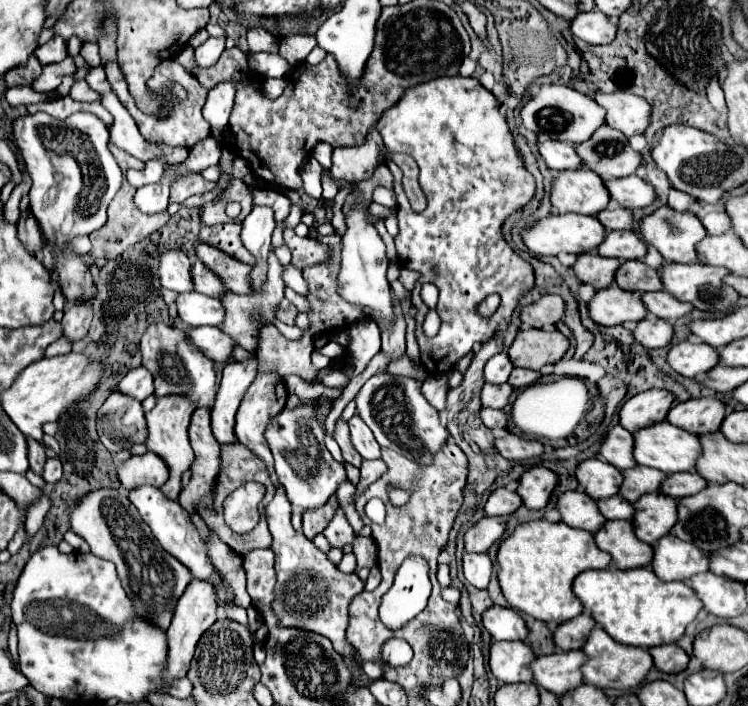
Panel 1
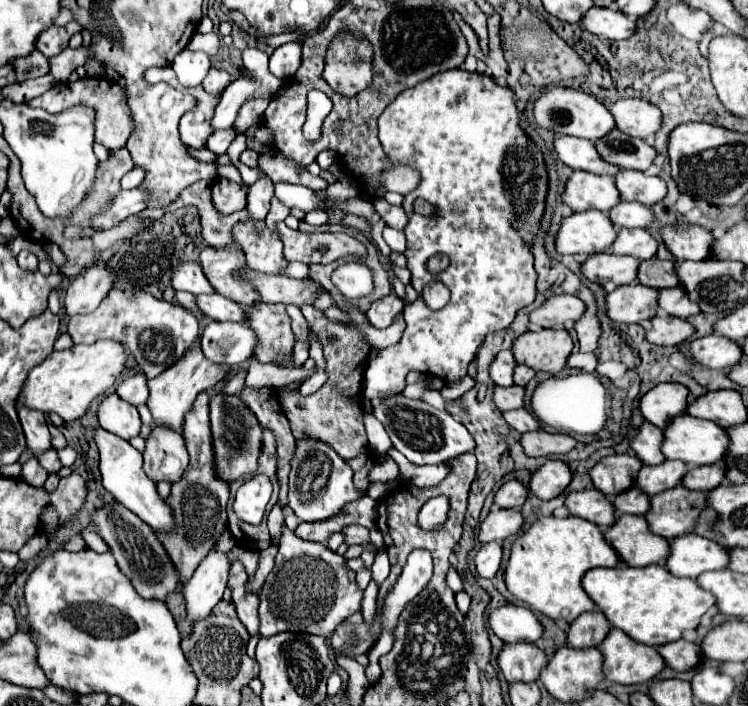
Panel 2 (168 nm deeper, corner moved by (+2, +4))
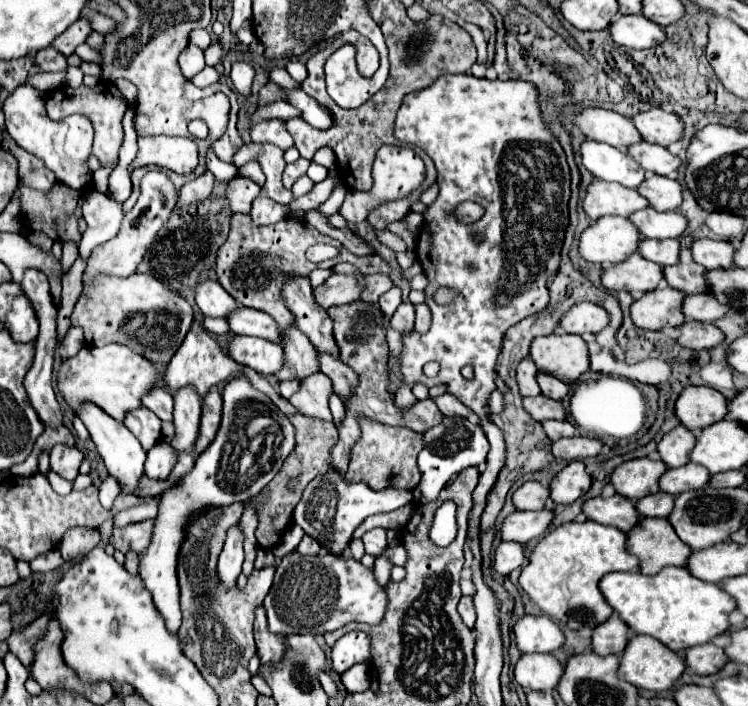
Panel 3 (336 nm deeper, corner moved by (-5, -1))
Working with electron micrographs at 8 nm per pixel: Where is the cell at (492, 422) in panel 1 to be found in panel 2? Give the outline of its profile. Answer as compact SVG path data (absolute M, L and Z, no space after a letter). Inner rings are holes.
M513 409L513 411L503 411L501 413L503 419L507 421L507 425L519 433L525 433L525 431L533 431L533 429L539 429L539 421L525 409Z

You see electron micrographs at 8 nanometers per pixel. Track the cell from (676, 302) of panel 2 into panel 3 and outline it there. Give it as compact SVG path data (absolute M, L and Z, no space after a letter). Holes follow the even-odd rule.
M694 294L694 296L686 296L686 304L682 310L686 320L716 322L730 310L730 306L722 306L712 294Z

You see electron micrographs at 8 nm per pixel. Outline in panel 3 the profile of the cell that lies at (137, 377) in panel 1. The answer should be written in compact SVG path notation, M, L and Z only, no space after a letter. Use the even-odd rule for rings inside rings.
M156 388L154 392L150 392L150 396L146 396L146 400L144 400L144 406L150 408L160 420L172 422L174 400L172 400L172 396L164 388Z

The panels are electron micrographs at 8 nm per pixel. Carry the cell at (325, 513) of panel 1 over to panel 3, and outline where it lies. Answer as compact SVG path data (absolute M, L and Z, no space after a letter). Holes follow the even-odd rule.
M304 536L296 548L298 554L312 554L312 556L318 554L318 550L320 550L320 544L316 540L310 540L310 536Z

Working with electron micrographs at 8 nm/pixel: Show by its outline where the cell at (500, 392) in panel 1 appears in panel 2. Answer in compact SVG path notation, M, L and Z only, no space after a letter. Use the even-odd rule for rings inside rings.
M497 385L493 389L493 403L501 411L521 409L523 407L523 393L525 393L525 389L519 385L513 385L513 387L499 387Z

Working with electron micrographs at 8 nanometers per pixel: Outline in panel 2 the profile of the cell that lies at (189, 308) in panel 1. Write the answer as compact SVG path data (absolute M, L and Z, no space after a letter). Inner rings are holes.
M213 293L213 295L197 295L197 307L199 311L213 319L213 321L237 321L237 323L245 323L245 309L219 295L219 293Z

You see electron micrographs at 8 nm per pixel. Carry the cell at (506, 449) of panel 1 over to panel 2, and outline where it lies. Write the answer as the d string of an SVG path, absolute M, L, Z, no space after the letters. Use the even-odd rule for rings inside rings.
M529 431L523 433L519 439L523 453L529 457L539 457L539 455L553 455L553 453L569 453L575 449L579 443L561 433L547 433L547 431Z

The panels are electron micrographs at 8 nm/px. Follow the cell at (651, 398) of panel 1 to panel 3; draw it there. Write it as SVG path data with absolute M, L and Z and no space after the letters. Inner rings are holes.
M688 386L676 400L676 416L680 422L698 432L726 416L728 400L714 388L708 386Z

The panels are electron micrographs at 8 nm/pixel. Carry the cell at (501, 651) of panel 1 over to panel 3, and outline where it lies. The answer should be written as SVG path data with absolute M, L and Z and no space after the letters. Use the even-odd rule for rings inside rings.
M522 654L514 668L514 678L530 690L554 690L564 672L564 666L552 654Z

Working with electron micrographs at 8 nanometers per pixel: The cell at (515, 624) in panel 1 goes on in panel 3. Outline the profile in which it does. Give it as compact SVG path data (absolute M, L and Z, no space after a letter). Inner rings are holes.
M526 614L524 618L516 622L514 634L516 634L516 644L524 654L528 652L550 654L558 650L566 640L560 626L548 616L528 616Z

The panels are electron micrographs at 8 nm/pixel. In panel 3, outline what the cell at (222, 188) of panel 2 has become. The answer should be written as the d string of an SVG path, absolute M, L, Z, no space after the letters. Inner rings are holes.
M234 178L228 184L226 196L230 200L232 212L242 212L248 214L252 208L254 198L260 194L260 186L248 178Z

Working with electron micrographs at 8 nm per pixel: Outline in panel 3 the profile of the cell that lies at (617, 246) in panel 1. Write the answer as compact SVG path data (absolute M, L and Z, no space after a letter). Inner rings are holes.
M642 240L638 252L656 264L672 266L680 260L680 242L678 240Z

